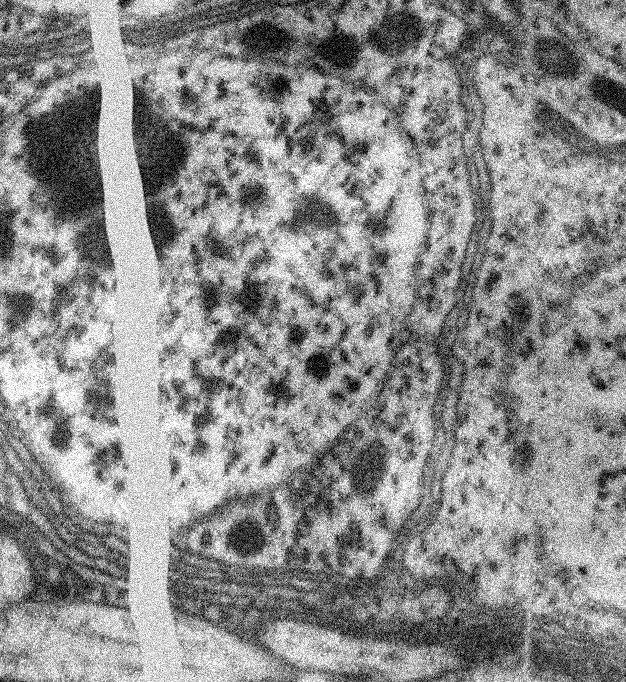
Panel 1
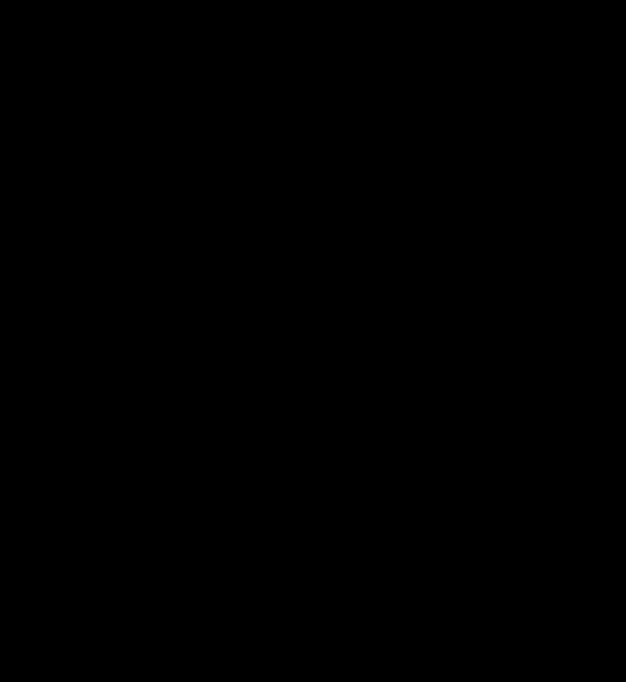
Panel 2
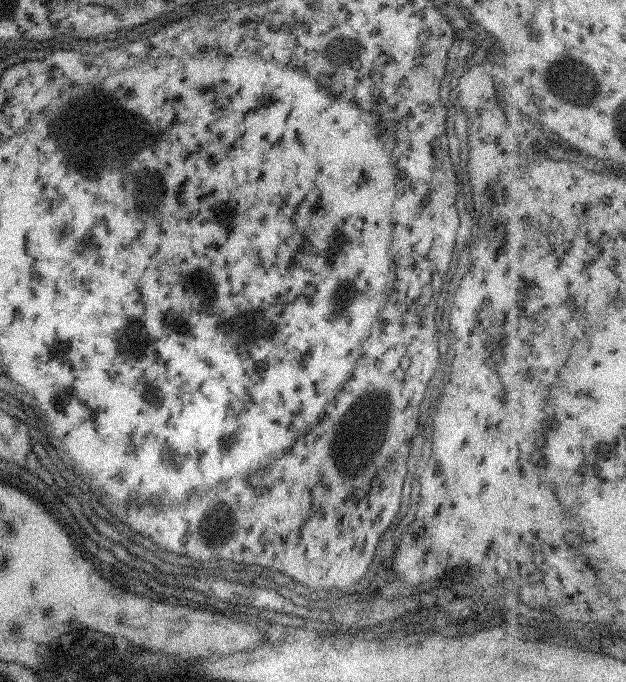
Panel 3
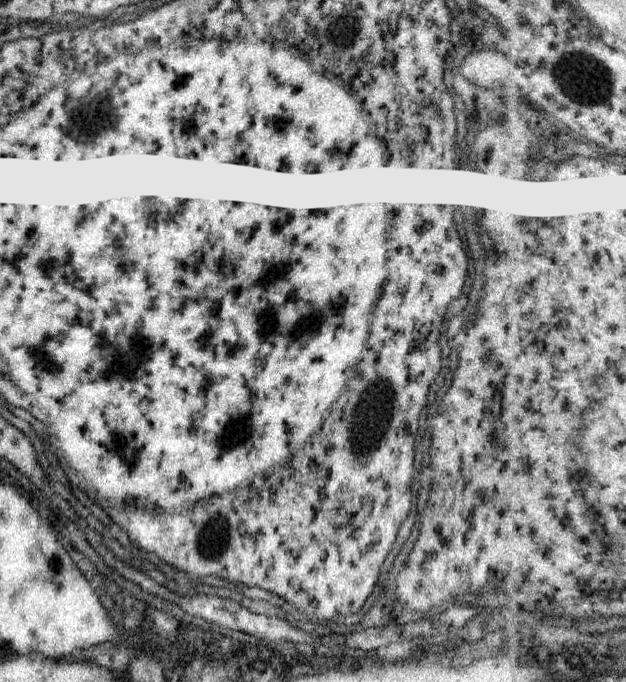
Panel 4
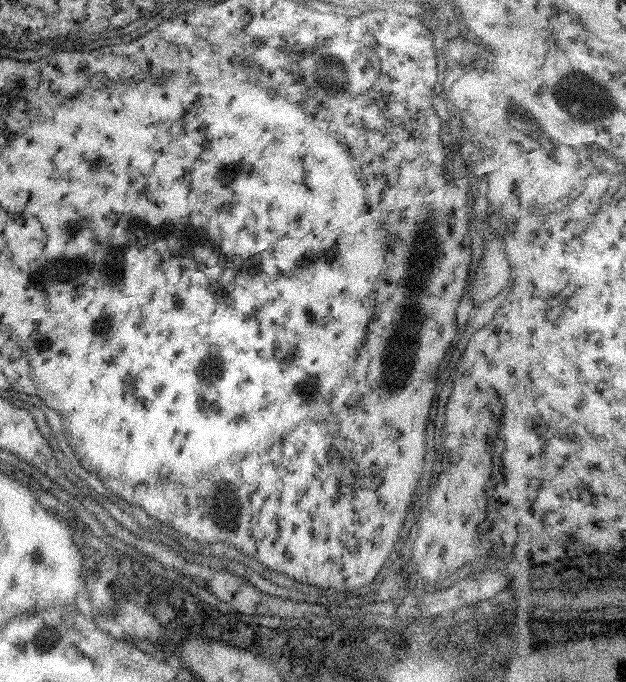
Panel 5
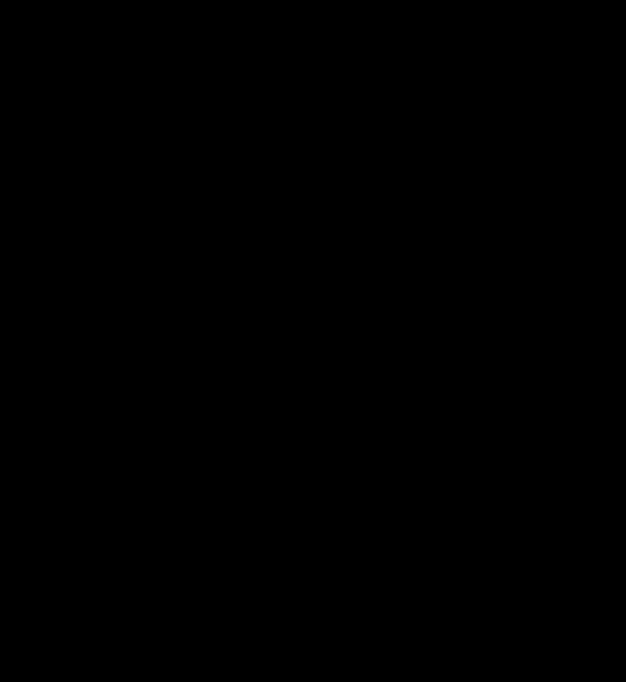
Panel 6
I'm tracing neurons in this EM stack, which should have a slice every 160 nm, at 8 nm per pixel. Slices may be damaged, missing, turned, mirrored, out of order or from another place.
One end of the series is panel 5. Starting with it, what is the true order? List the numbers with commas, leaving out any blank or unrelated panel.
5, 4, 3, 1

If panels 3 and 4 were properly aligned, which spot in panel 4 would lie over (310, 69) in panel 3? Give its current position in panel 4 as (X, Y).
(310, 45)

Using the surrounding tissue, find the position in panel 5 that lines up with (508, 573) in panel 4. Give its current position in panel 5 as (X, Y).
(519, 552)

